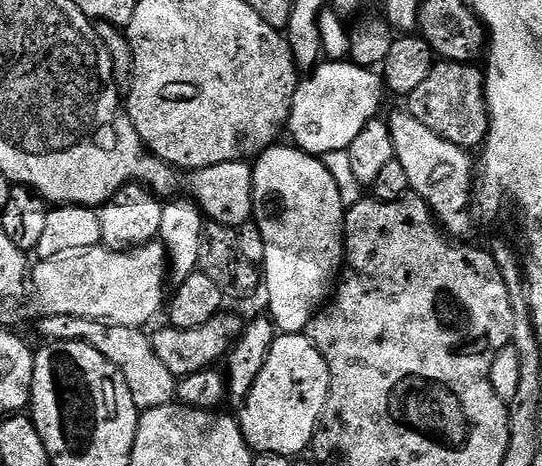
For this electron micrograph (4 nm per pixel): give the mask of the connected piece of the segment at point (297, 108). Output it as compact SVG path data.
M327 61L324 64L308 79L307 76L300 78L286 126L289 135L291 131L290 142L316 157L351 147L357 133L361 133L369 121L380 118L385 94L385 84L374 70L358 67L350 61Z

